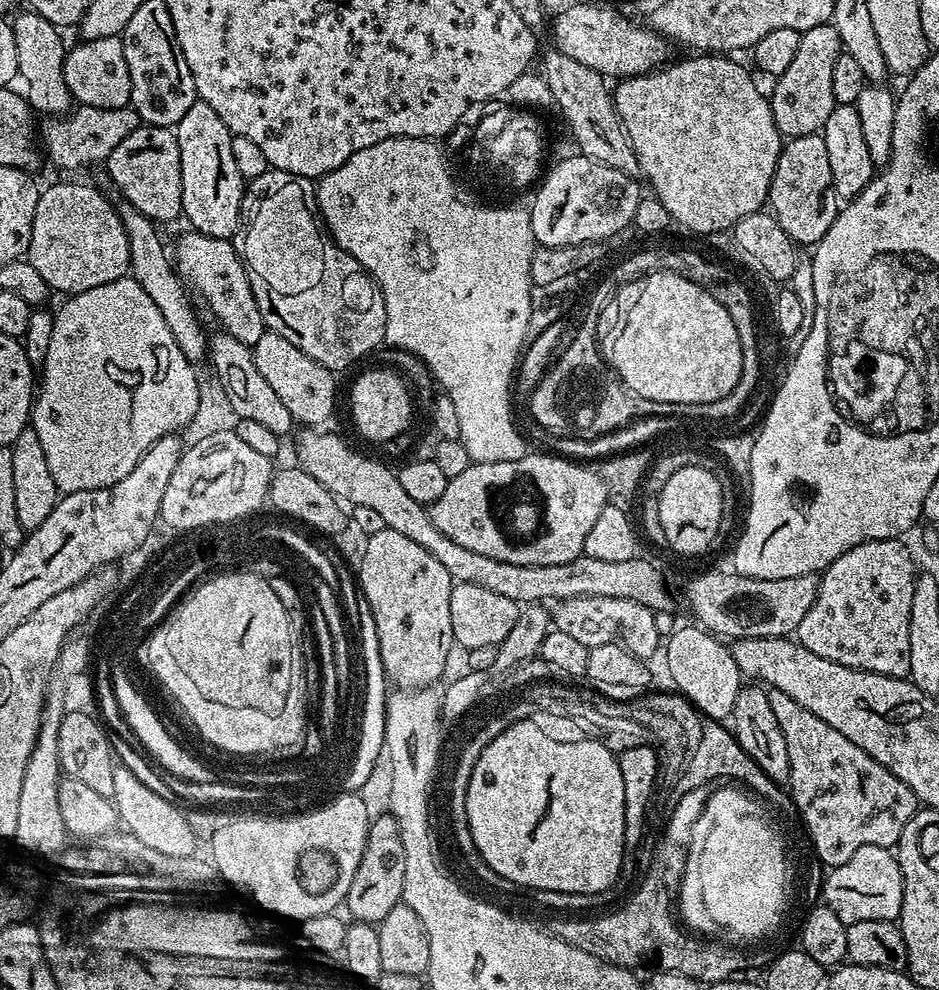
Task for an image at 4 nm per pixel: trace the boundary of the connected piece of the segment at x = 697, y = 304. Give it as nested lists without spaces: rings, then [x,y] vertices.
[[[649,272],[636,301],[624,316],[620,333],[612,340],[611,367],[628,391],[654,402],[712,403],[725,398],[739,383],[743,370],[738,330],[722,302],[707,288],[673,272]]]

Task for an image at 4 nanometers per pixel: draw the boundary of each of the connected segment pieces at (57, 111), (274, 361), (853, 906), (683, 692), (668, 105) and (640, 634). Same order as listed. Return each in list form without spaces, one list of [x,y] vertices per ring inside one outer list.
[[[17,11],[10,20],[14,34],[14,54],[18,58],[16,70],[19,79],[21,81],[24,79],[24,84],[28,87],[26,99],[32,109],[37,113],[45,112],[43,114],[45,117],[59,118],[65,115],[74,104],[70,90],[66,86],[64,73],[66,43],[64,44],[63,38],[60,37],[63,36],[61,29],[55,24],[51,24],[36,12],[23,11]]]
[[[265,330],[262,338],[258,338],[256,344],[251,345],[254,354],[254,362],[266,378],[266,383],[278,394],[286,410],[290,410],[293,421],[300,426],[324,426],[332,416],[336,408],[336,380],[333,369],[314,362],[298,346],[294,346],[282,334],[274,334]]]
[[[862,846],[862,850],[854,850],[851,858],[846,858],[846,862],[835,865],[832,872],[824,880],[823,903],[827,904],[838,918],[846,925],[854,922],[870,922],[871,920],[899,921],[902,910],[902,894],[904,893],[904,879],[900,863],[889,849],[882,846]]]
[[[678,626],[674,634],[666,637],[662,657],[668,663],[668,676],[676,683],[675,691],[703,716],[727,721],[734,710],[734,698],[738,698],[738,690],[742,687],[738,662],[734,662],[731,647],[721,637],[699,626],[691,627]]]
[[[692,54],[689,60],[669,62],[663,68],[658,68],[654,72],[645,72],[642,76],[630,76],[619,81],[620,84],[614,88],[614,99],[616,101],[616,113],[620,116],[620,121],[626,126],[630,142],[634,146],[634,154],[640,163],[640,172],[643,179],[652,183],[651,191],[657,200],[666,206],[666,210],[672,215],[673,221],[677,225],[689,228],[692,232],[724,232],[735,228],[736,224],[746,214],[754,214],[761,211],[768,204],[768,191],[770,182],[774,178],[774,170],[778,166],[780,149],[782,147],[782,137],[778,126],[774,122],[772,105],[769,97],[760,93],[758,85],[752,81],[752,76],[739,64],[739,59],[729,58],[724,54]]]
[[[578,596],[558,600],[551,609],[550,620],[555,628],[572,635],[587,648],[617,644],[641,658],[649,658],[655,652],[657,655],[662,648],[662,637],[654,627],[654,612],[630,598]]]

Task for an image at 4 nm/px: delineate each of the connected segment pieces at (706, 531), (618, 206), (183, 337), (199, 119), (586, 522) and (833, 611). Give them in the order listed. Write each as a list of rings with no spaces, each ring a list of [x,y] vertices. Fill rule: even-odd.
[[[686,466],[671,475],[658,495],[658,522],[662,522],[662,530],[666,534],[666,545],[669,549],[673,548],[680,556],[700,556],[711,544],[717,543],[716,535],[719,523],[722,522],[723,490],[718,478],[710,469]]]
[[[575,154],[560,160],[552,169],[543,173],[539,181],[540,189],[532,200],[530,215],[532,218],[532,233],[537,245],[541,248],[561,248],[575,244],[595,244],[608,242],[611,236],[616,236],[624,227],[629,227],[634,218],[634,210],[638,210],[638,202],[642,198],[641,181],[636,176],[628,176],[614,166],[606,166],[602,162],[592,160],[589,156]]]
[[[121,203],[118,211],[120,221],[123,222],[126,230],[126,238],[130,242],[130,262],[128,266],[132,279],[140,283],[142,290],[146,290],[146,294],[150,294],[154,306],[158,306],[158,310],[162,310],[162,318],[166,318],[166,326],[170,326],[170,334],[174,334],[182,354],[186,354],[186,358],[193,366],[199,365],[199,360],[203,361],[206,356],[208,336],[200,326],[191,302],[188,301],[189,291],[176,274],[173,261],[170,259],[169,249],[167,252],[164,249],[163,242],[160,241],[159,230],[161,231],[161,229],[132,204]]]
[[[197,99],[186,114],[177,122],[174,129],[178,138],[178,154],[182,158],[182,216],[189,220],[191,231],[201,232],[210,238],[222,238],[232,240],[241,231],[240,207],[246,204],[246,182],[242,174],[238,174],[238,165],[234,162],[234,153],[230,142],[232,141],[232,131],[214,114],[211,106],[206,106],[206,102]]]
[[[532,456],[510,462],[473,462],[458,478],[448,482],[442,498],[430,506],[432,521],[450,542],[498,558],[498,562],[514,562],[514,566],[558,566],[584,555],[586,534],[608,505],[608,491],[595,467],[563,456]]]
[[[900,538],[895,540],[871,540],[862,546],[854,546],[854,550],[846,550],[846,554],[842,554],[842,558],[838,558],[830,567],[825,568],[819,577],[818,598],[814,598],[814,606],[810,606],[806,618],[802,618],[802,622],[796,627],[794,636],[799,644],[806,646],[806,650],[814,650],[814,654],[818,654],[821,658],[830,658],[830,662],[841,664],[847,668],[857,668],[863,672],[873,672],[883,676],[907,677],[910,672],[910,610],[918,567],[916,568],[915,562],[912,561],[912,552],[903,544],[904,542]]]

